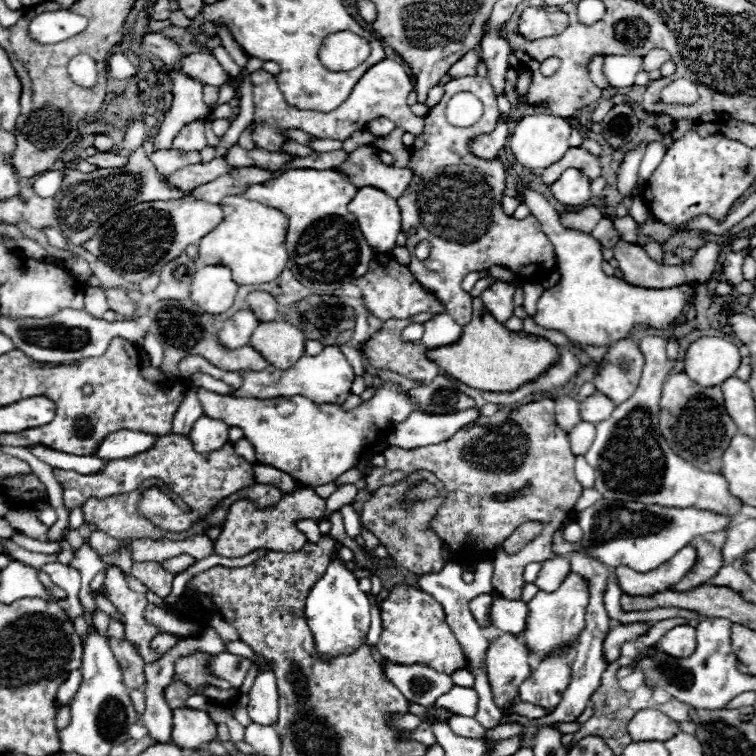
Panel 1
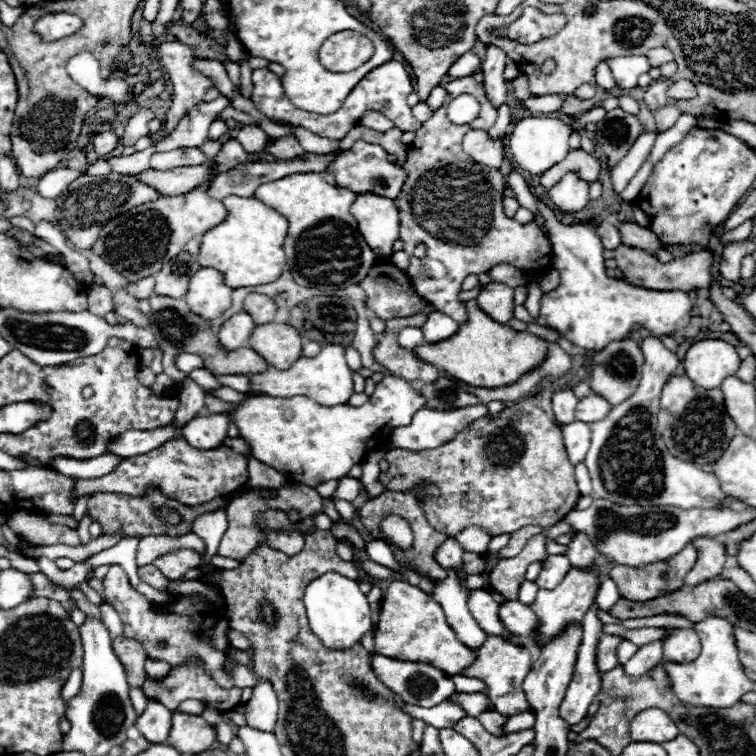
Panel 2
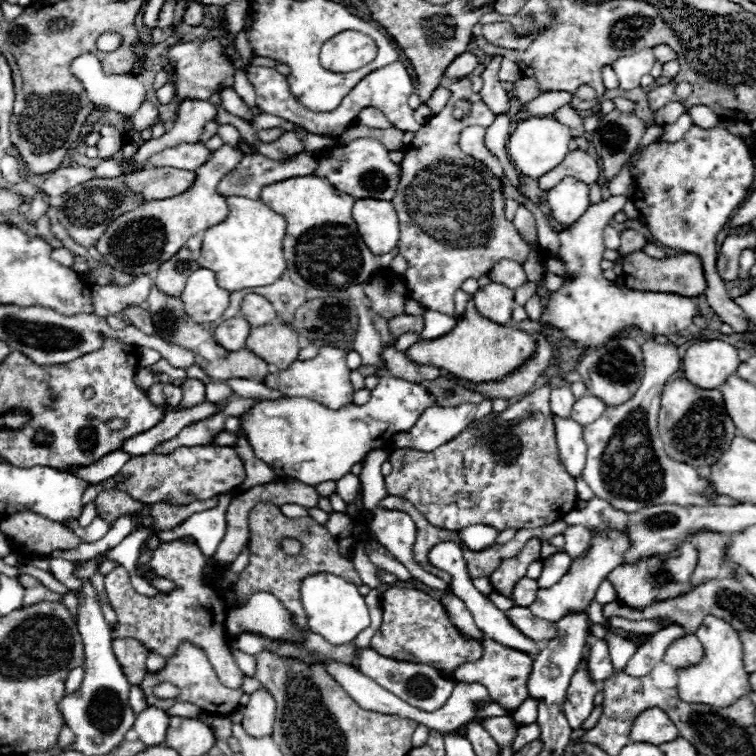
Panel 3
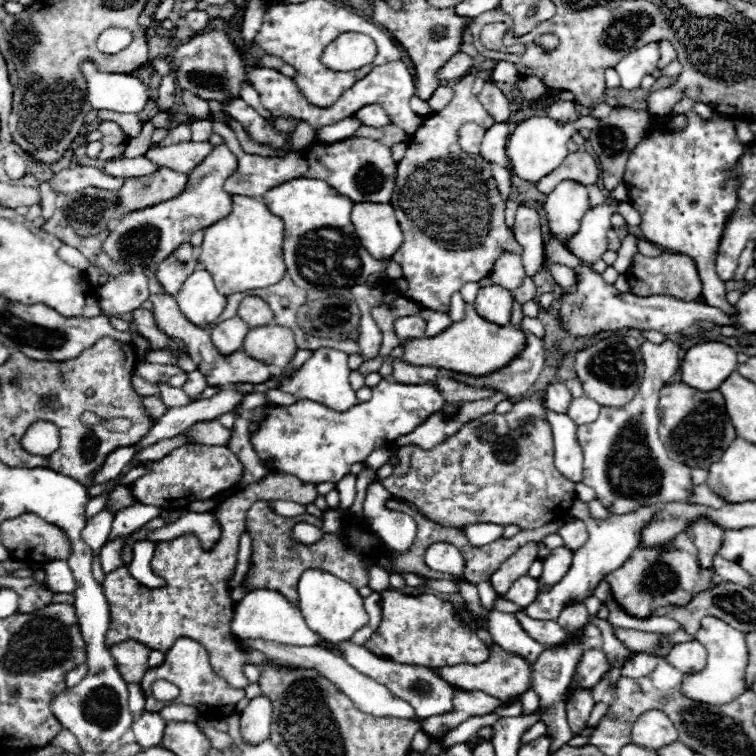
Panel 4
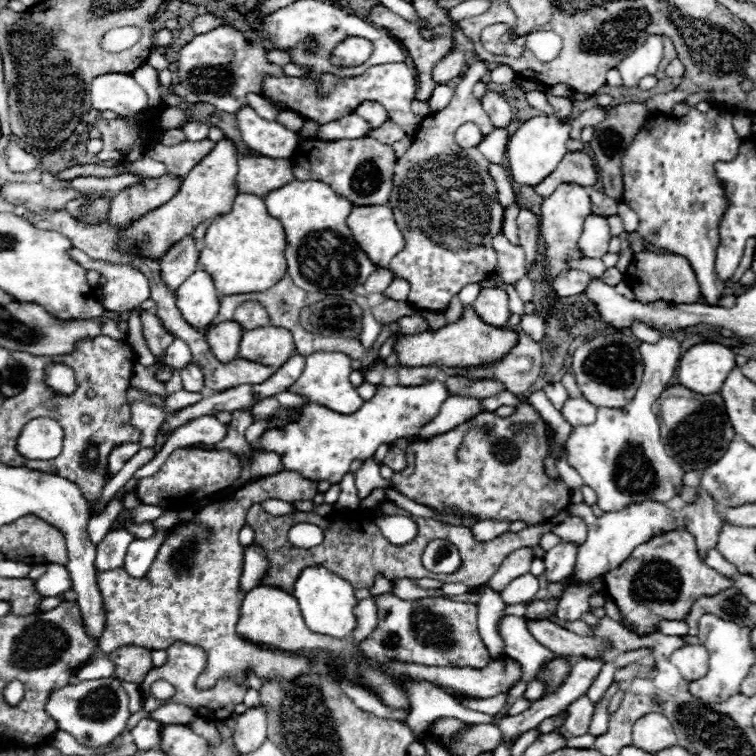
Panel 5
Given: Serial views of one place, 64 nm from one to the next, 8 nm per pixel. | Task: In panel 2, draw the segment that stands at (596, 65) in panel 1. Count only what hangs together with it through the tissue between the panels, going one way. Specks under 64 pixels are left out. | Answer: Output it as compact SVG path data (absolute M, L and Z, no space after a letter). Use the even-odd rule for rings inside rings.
M600 62L600 64L598 64L598 68L596 68L596 82L598 82L604 90L610 90L610 88L616 86L614 76L612 76L612 72L610 72L610 68L608 68L606 62Z

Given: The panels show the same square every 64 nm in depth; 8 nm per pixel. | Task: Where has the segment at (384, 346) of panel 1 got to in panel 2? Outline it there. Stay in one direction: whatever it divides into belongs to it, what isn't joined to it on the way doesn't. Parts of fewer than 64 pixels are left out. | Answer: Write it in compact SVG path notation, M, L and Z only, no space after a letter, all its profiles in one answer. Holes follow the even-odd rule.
M414 314L406 318L392 318L386 322L386 332L380 340L380 344L374 350L374 360L388 368L394 376L404 378L408 382L434 382L438 378L438 368L432 364L426 364L418 360L410 350L404 350L398 346L398 332L406 326L424 326L426 314Z

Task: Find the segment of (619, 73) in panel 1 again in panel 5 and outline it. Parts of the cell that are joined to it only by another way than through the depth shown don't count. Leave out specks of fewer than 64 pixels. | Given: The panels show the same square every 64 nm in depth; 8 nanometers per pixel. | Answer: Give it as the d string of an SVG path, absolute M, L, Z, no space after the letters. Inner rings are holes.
M652 34L648 36L648 40L638 46L630 56L626 56L616 68L624 80L626 88L634 88L638 86L640 78L648 76L648 74L656 74L656 68L662 60L662 52L664 52L664 42L660 34Z

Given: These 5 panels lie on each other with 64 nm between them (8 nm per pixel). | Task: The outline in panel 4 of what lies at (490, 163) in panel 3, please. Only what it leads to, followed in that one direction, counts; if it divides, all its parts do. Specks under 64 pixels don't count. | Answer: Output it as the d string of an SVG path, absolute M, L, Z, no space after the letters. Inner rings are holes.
M464 124L462 130L458 131L458 142L462 150L466 152L480 152L480 142L484 138L485 129L478 124ZM492 164L492 176L496 180L496 186L500 190L500 196L504 196L504 202L510 198L510 190L512 190L512 184L510 184L510 172L504 168L504 166L498 166L498 164Z

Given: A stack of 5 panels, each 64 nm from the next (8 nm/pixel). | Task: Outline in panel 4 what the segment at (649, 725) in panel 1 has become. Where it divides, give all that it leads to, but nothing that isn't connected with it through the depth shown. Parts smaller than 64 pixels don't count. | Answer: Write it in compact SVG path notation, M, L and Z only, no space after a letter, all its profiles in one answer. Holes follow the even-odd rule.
M650 710L632 724L634 744L644 744L644 748L660 750L664 744L672 744L672 740L678 740L678 732L668 716L660 710Z

